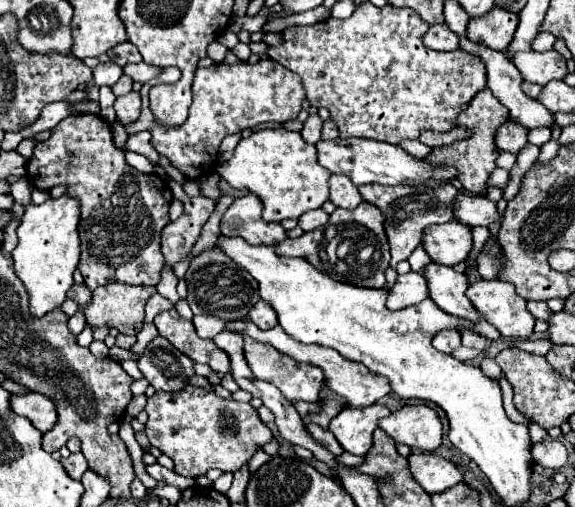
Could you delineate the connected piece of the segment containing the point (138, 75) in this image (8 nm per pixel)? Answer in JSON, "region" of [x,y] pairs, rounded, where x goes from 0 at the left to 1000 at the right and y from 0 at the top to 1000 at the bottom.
{"region":[[[247,120],[247,124],[237,124],[237,128],[219,128],[219,132],[216,132],[216,148],[223,148],[230,160],[243,160],[243,164],[261,160],[261,156],[271,152],[275,144],[278,144],[275,132],[261,132],[261,128],[254,128],[250,120]]]}

